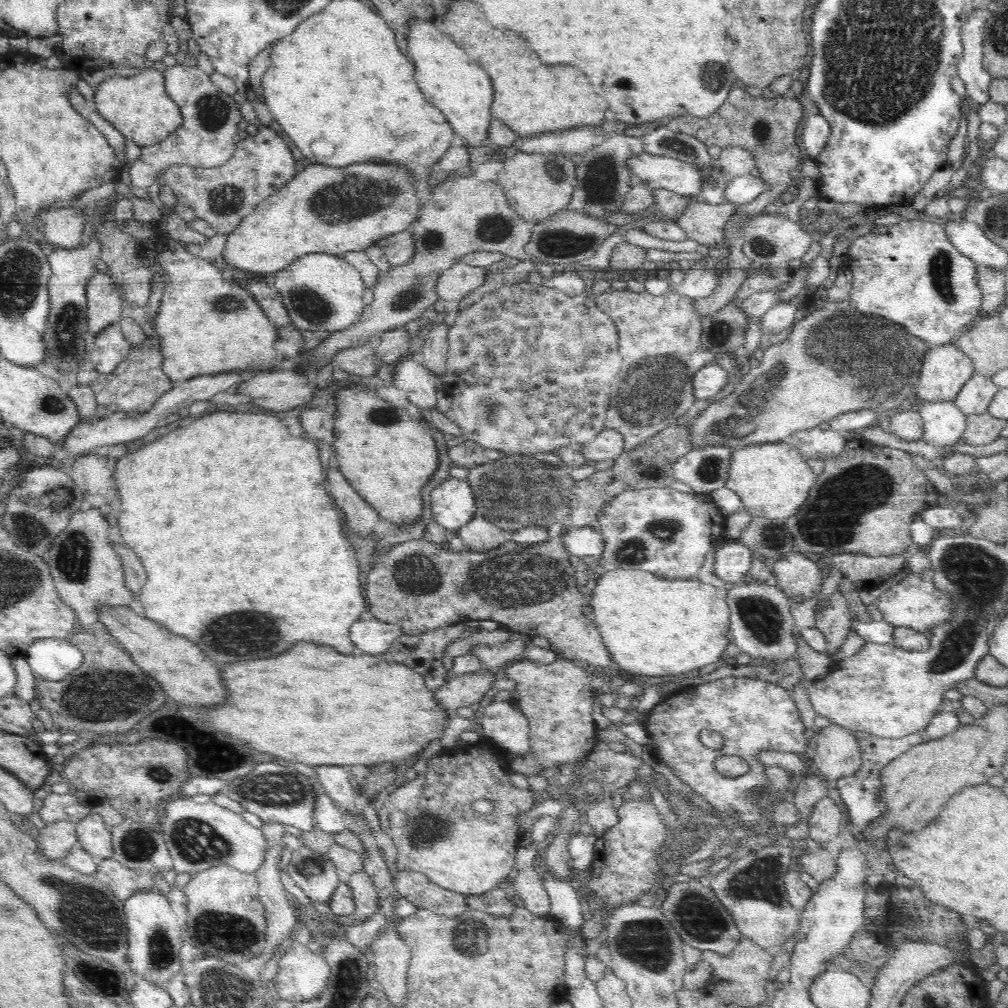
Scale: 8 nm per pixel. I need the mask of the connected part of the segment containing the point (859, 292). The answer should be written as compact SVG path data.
M902 218L897 224L876 225L870 233L850 243L845 254L850 256L852 290L849 306L862 313L883 316L902 325L912 336L920 338L931 348L952 342L969 322L984 315L981 310L982 293L977 285L977 274L981 267L971 258L960 254L945 235L945 225L928 220Z

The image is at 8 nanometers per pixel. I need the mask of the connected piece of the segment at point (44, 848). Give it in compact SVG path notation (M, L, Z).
M68 821L49 823L40 830L38 851L42 853L42 857L62 861L74 846L78 845L77 838L75 823Z

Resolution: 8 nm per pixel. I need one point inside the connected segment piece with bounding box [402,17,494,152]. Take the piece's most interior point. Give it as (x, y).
(459, 88)

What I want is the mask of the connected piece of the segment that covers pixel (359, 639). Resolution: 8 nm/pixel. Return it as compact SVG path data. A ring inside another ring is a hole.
M367 615L352 624L350 640L357 650L364 654L381 655L399 636L404 635L402 629L395 624L380 622L377 618Z

